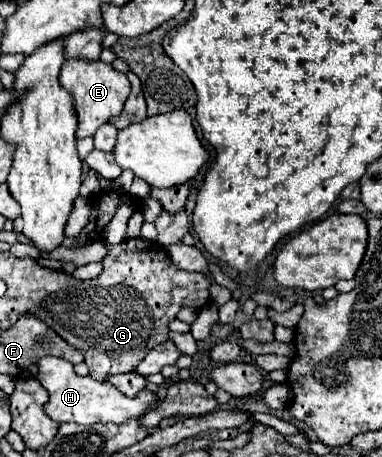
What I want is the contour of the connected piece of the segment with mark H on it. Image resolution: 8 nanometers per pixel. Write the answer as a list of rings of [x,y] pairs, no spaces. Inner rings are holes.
[[[44,356],[36,364],[38,374],[36,378],[48,392],[48,404],[44,404],[44,412],[56,420],[56,422],[76,422],[76,424],[96,424],[96,422],[126,422],[128,418],[138,418],[144,414],[144,410],[158,398],[150,390],[142,390],[136,394],[136,398],[128,398],[112,384],[98,382],[90,376],[78,376],[72,368],[72,364],[64,358],[54,358],[54,356]]]

